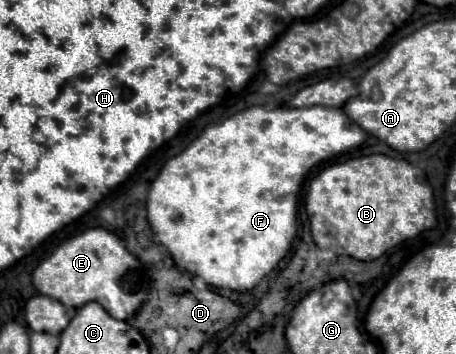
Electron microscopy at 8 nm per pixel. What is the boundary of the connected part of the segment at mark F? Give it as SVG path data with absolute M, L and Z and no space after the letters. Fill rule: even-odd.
M253 106L253 108L247 108L243 112L237 112L235 116L227 118L219 124L211 124L181 154L167 160L167 164L161 168L159 176L151 184L151 190L149 190L149 196L147 196L147 220L151 224L155 242L167 248L167 252L171 254L171 258L175 260L179 270L183 270L191 276L203 278L205 284L209 284L213 288L229 288L229 290L239 290L239 292L253 290L259 284L259 280L263 276L267 276L279 264L279 260L291 250L291 244L293 244L295 234L297 234L295 212L297 212L297 192L301 188L301 180L307 176L307 172L315 164L319 164L323 160L329 160L329 158L333 158L341 152L347 152L351 148L357 148L365 138L367 138L367 134L353 120L349 120L341 108L327 108L327 106L273 108L273 110L267 110L263 106Z

